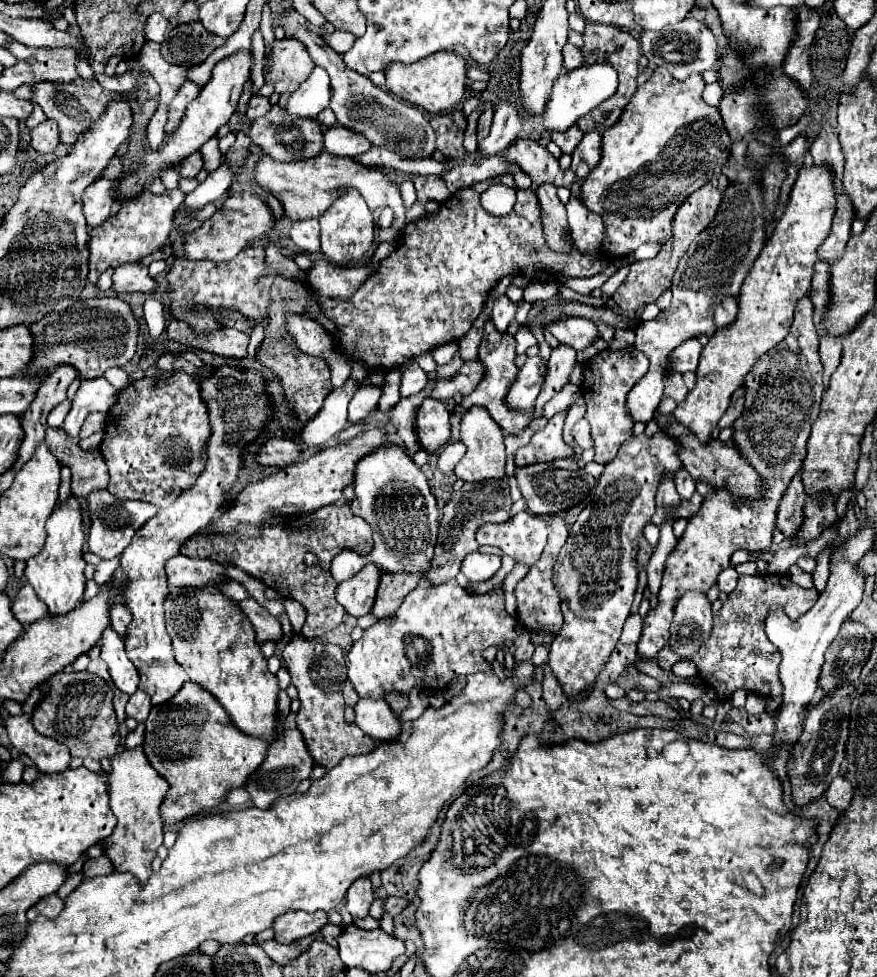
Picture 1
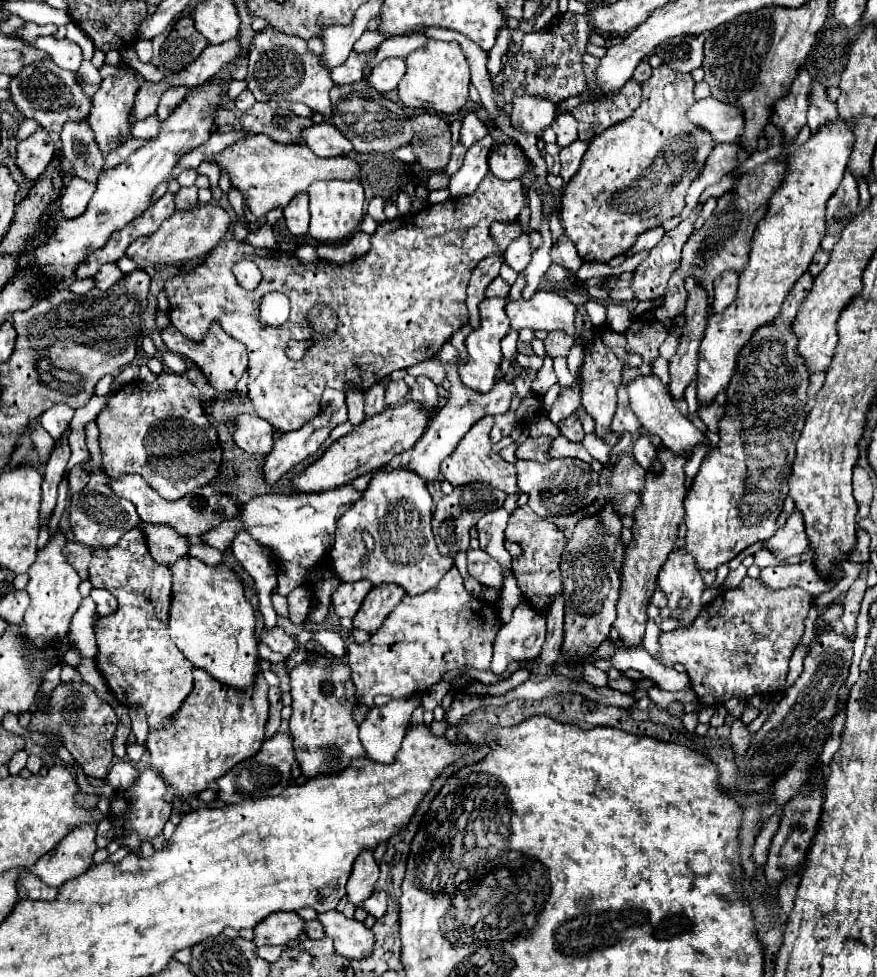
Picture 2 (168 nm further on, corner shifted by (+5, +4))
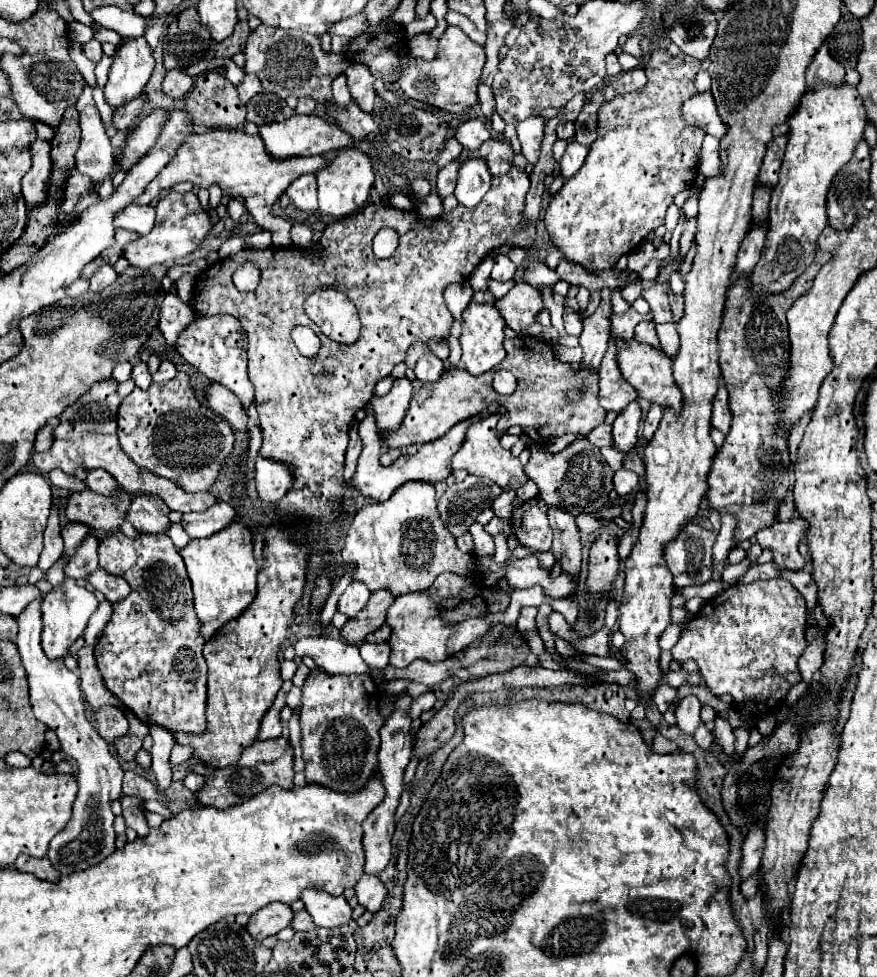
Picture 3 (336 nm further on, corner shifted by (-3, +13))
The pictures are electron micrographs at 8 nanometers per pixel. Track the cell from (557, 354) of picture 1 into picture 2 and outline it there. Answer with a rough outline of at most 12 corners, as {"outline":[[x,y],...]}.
{"outline":[[550,332],[544,340],[546,354],[568,356],[574,338]]}

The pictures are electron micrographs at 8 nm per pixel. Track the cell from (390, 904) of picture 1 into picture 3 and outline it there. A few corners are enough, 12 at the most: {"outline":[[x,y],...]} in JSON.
{"outline":[[364,875],[354,885],[366,911],[382,907],[386,887],[376,875]]}

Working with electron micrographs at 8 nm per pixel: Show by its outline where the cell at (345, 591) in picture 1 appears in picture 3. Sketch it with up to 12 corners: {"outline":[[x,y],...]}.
{"outline":[[352,581],[338,611],[352,619],[370,597],[368,587]]}

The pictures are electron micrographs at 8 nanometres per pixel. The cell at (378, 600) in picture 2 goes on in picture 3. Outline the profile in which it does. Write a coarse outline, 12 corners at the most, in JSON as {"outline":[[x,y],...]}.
{"outline":[[370,595],[366,607],[340,629],[350,645],[360,645],[386,621],[394,597]]}

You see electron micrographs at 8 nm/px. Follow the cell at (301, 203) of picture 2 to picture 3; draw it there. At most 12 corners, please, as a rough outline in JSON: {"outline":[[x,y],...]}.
{"outline":[[316,175],[298,177],[286,195],[298,209],[314,213]]}

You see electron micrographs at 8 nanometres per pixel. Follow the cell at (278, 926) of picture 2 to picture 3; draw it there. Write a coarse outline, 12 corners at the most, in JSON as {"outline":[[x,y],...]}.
{"outline":[[286,903],[254,913],[246,931],[262,941],[292,923]]}

